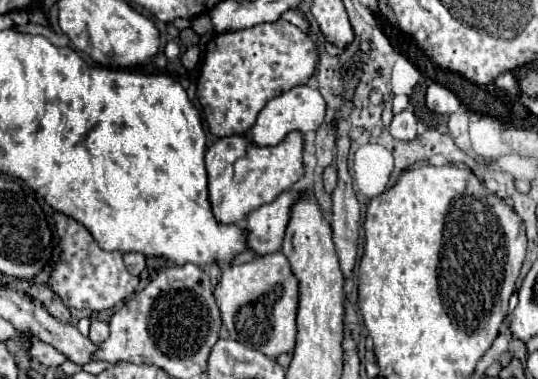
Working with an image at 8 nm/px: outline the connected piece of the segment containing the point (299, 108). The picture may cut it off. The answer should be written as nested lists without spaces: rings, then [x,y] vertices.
[[[301,85],[301,87],[293,87],[285,93],[281,93],[279,97],[271,99],[263,109],[261,113],[257,115],[257,121],[255,125],[249,129],[247,137],[251,143],[263,147],[263,145],[279,145],[291,131],[299,131],[299,133],[307,133],[307,131],[317,131],[319,125],[323,123],[323,117],[325,117],[325,99],[321,97],[321,93],[313,87],[307,87],[307,85]]]

